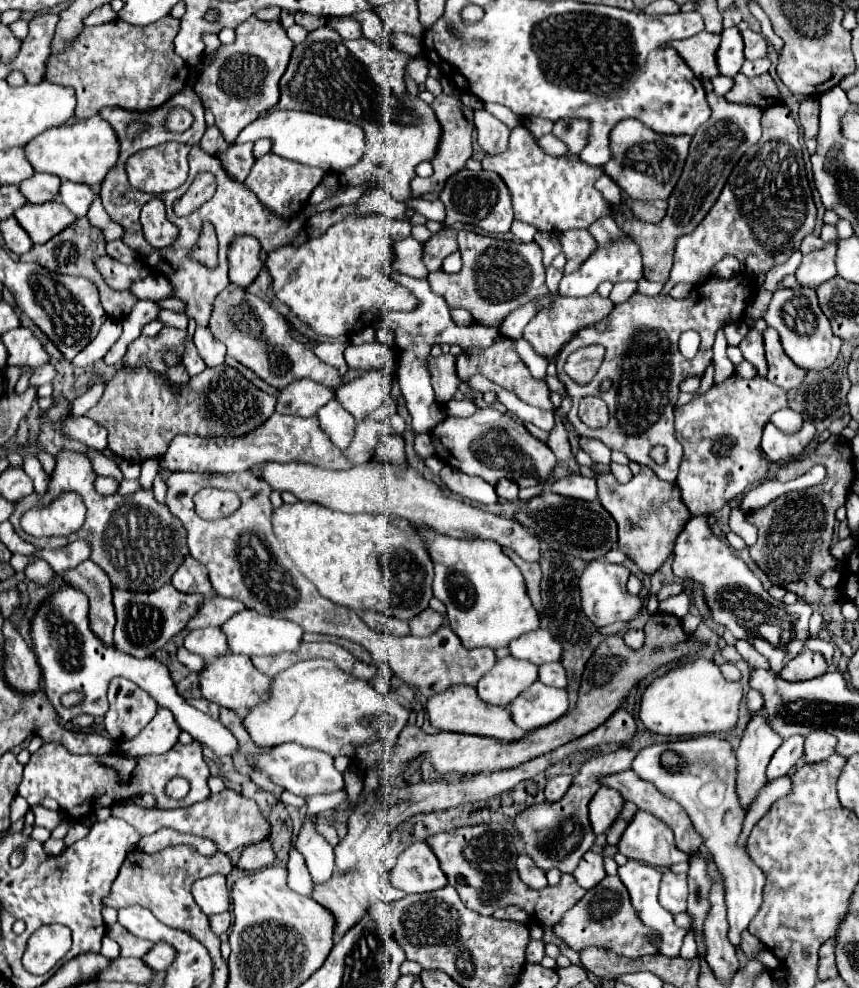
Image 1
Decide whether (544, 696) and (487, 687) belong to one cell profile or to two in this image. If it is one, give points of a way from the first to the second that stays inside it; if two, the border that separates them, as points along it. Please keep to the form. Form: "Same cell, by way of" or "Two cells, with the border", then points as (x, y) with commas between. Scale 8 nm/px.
Two cells, with the border (508, 707), (510, 702), (517, 698), (519, 693), (524, 692), (525, 689), (528, 689), (538, 680)

